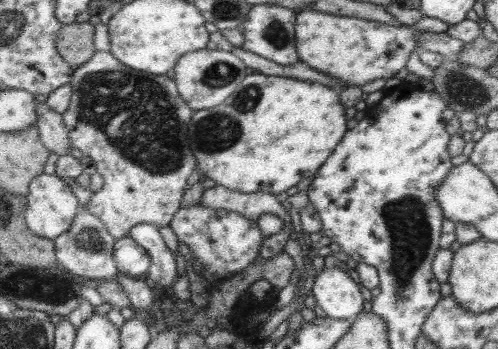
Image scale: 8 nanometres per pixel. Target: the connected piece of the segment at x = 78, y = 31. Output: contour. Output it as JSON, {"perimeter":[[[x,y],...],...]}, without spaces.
{"perimeter":[[[95,20],[84,23],[63,25],[55,39],[55,44],[62,59],[75,70],[86,63],[97,50],[93,39]]]}

